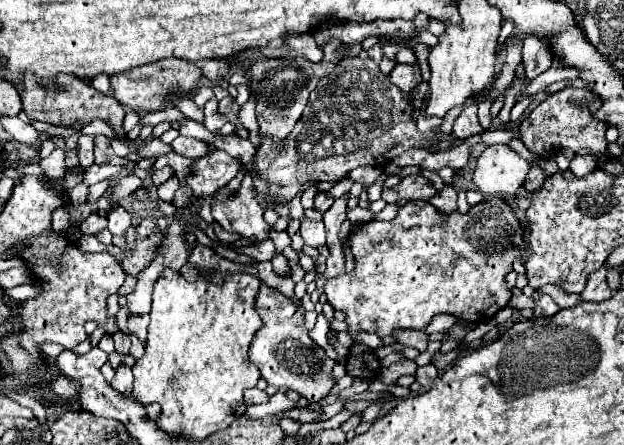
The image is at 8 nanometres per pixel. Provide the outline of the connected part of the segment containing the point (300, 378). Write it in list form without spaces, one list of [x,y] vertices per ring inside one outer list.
[[[261,283],[255,307],[263,319],[263,327],[255,333],[255,339],[249,349],[249,359],[255,363],[255,367],[261,371],[261,375],[269,385],[297,391],[311,405],[319,403],[337,385],[337,379],[333,377],[335,361],[327,357],[323,347],[313,343],[313,339],[309,339],[301,311],[283,293]]]

